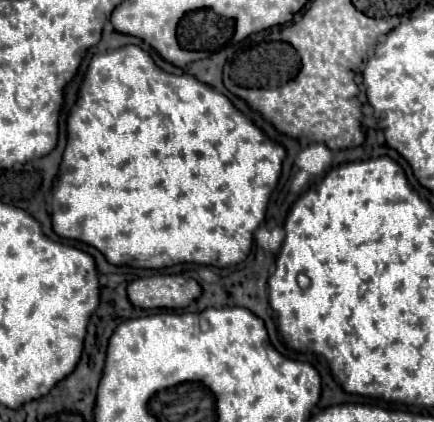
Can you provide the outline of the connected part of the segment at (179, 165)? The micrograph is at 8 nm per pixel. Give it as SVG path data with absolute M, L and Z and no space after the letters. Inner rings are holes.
M137 45L91 59L67 131L69 141L53 193L55 207L49 209L53 231L97 247L113 265L145 269L175 263L227 267L245 261L287 155L283 145L271 141L223 93L193 75L165 73Z

